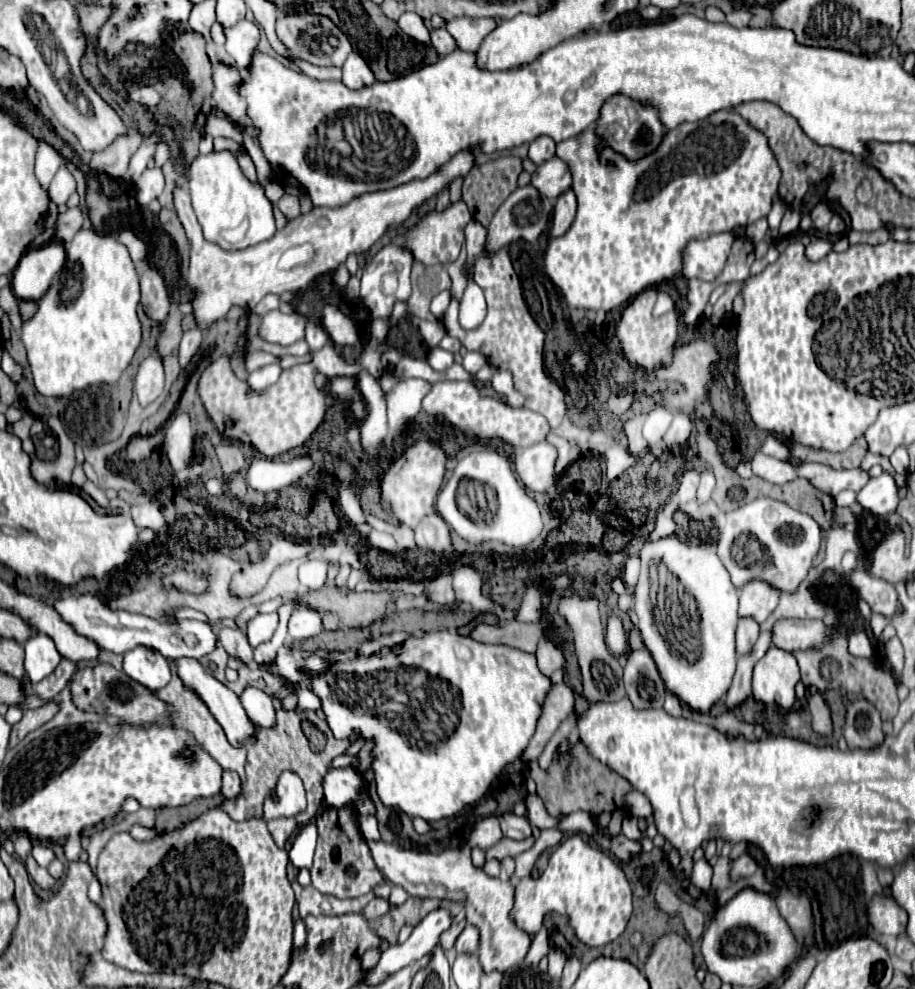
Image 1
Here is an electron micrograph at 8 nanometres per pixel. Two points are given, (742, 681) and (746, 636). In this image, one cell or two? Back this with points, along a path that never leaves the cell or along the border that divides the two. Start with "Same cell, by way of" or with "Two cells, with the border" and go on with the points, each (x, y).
Two cells, with the border (738, 656), (748, 654), (748, 652), (752, 650), (752, 648), (755, 646), (755, 643), (758, 641), (759, 633), (761, 633), (763, 629)

